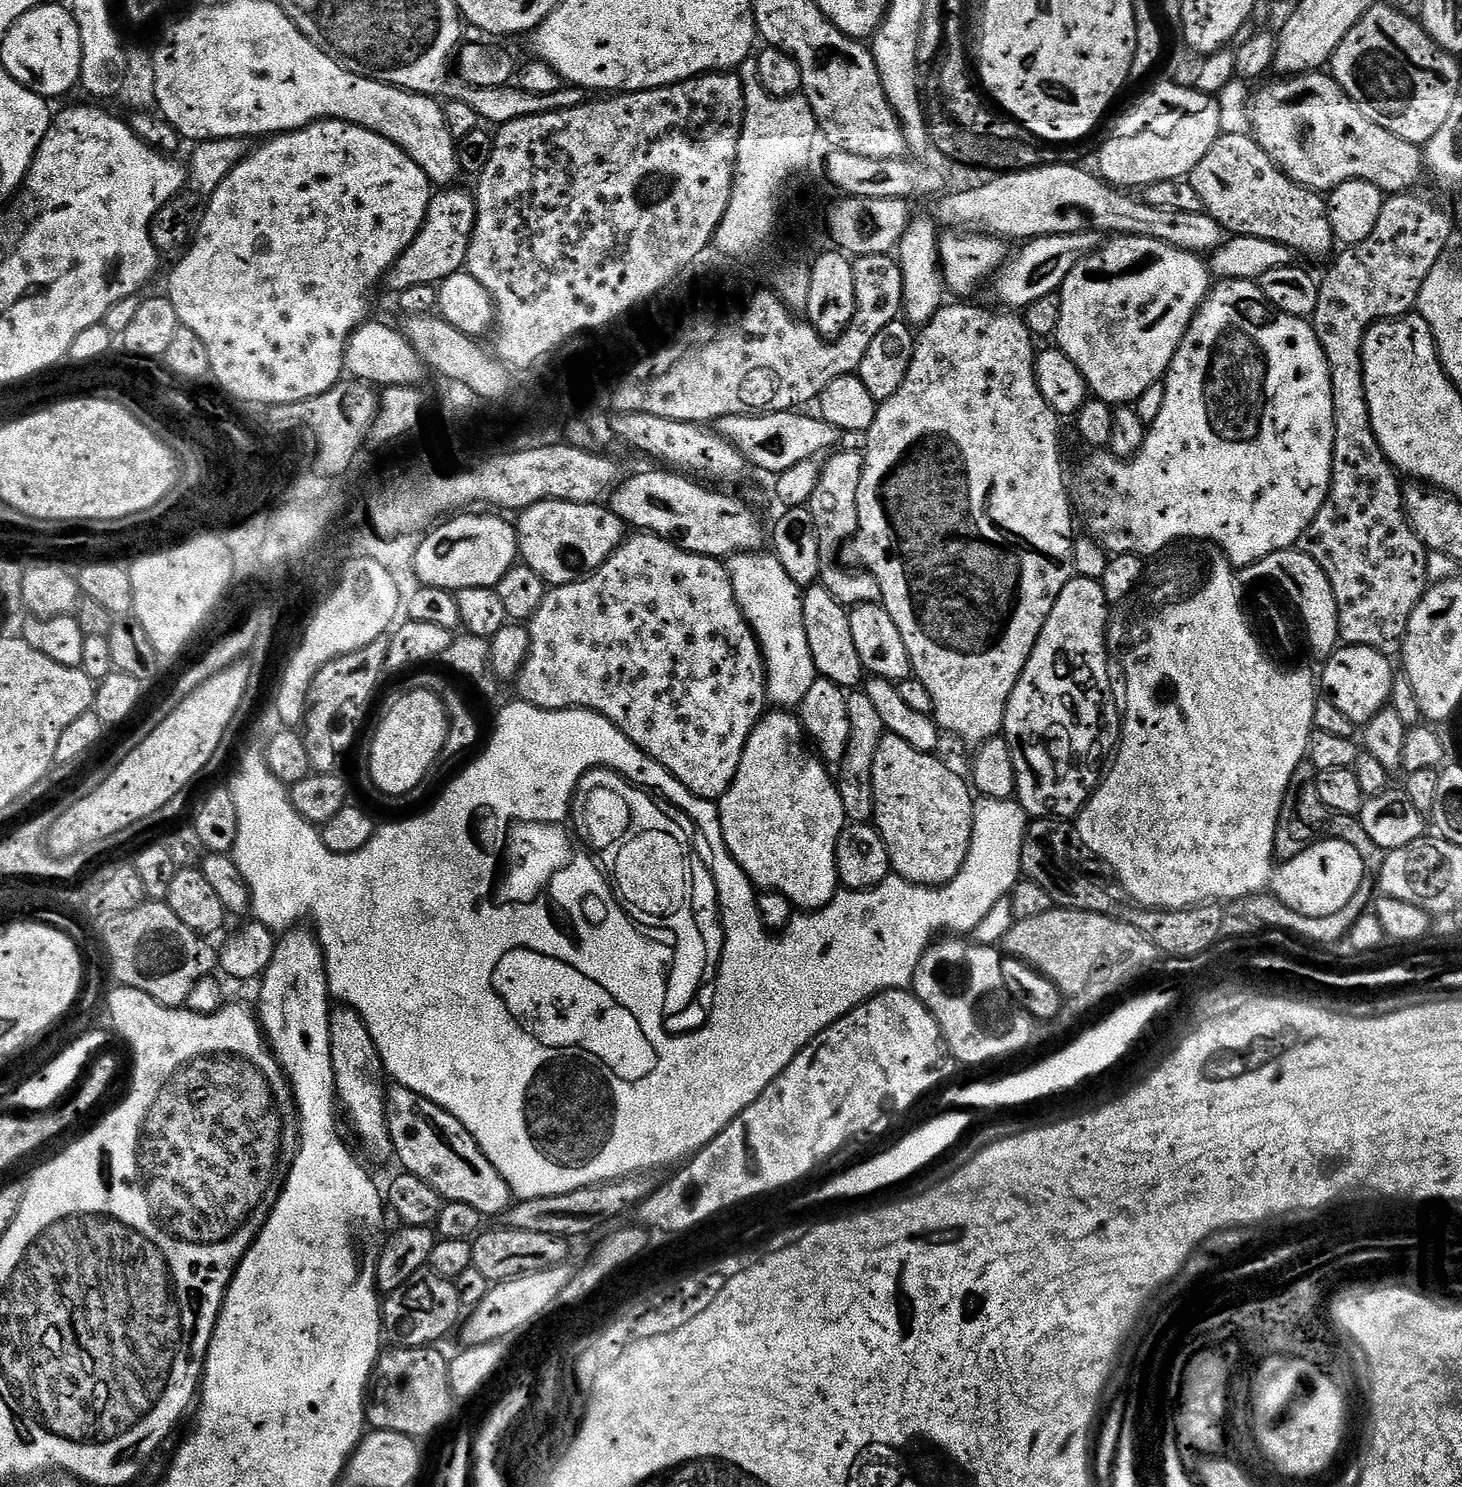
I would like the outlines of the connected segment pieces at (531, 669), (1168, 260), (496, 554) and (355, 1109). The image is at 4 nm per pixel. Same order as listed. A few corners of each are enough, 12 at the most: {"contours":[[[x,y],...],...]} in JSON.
{"contours":[[[629,535],[549,587],[523,703],[606,717],[698,798],[766,711],[717,557]],[[1117,235],[1059,290],[1088,391],[1135,405],[1214,287],[1195,252]],[[456,514],[421,539],[426,588],[495,589],[518,564],[496,516]],[[354,1009],[328,1013],[336,1099],[365,1146],[393,1155],[380,1055]]]}

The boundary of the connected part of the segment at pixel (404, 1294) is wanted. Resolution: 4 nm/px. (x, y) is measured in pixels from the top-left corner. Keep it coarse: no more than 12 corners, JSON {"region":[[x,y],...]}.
{"region":[[414,1274],[382,1300],[398,1348],[435,1345],[462,1320],[459,1292]]}

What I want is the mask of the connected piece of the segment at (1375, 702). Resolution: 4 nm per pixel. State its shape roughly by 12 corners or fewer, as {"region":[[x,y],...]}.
{"region":[[1340,646],[1323,661],[1324,688],[1350,722],[1389,707],[1393,661]]}

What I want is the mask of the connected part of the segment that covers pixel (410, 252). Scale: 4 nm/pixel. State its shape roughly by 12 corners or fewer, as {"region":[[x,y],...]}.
{"region":[[437,191],[386,277],[392,294],[436,286],[468,262],[476,198]]}

